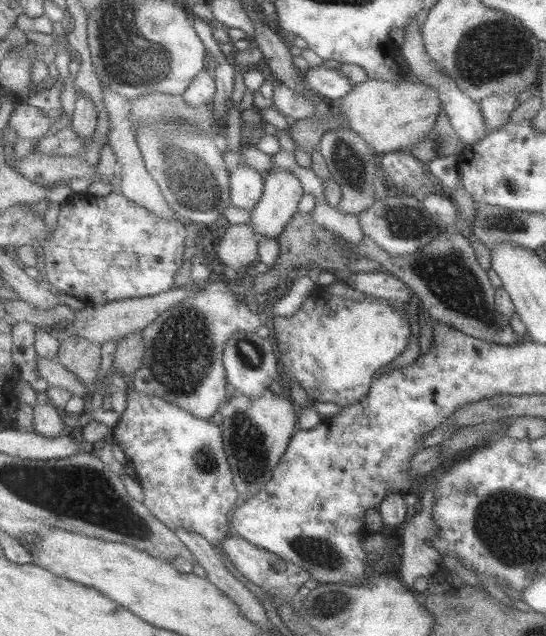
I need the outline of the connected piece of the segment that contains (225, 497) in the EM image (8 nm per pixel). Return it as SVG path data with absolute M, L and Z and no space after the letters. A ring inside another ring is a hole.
M133 389L127 393L126 409L113 426L113 441L123 446L127 454L123 461L132 465L137 474L135 478L143 485L144 503L163 524L171 530L185 528L200 533L214 547L234 534L230 517L239 506L239 491L235 488L230 461L227 461L221 425L197 417L168 399Z

